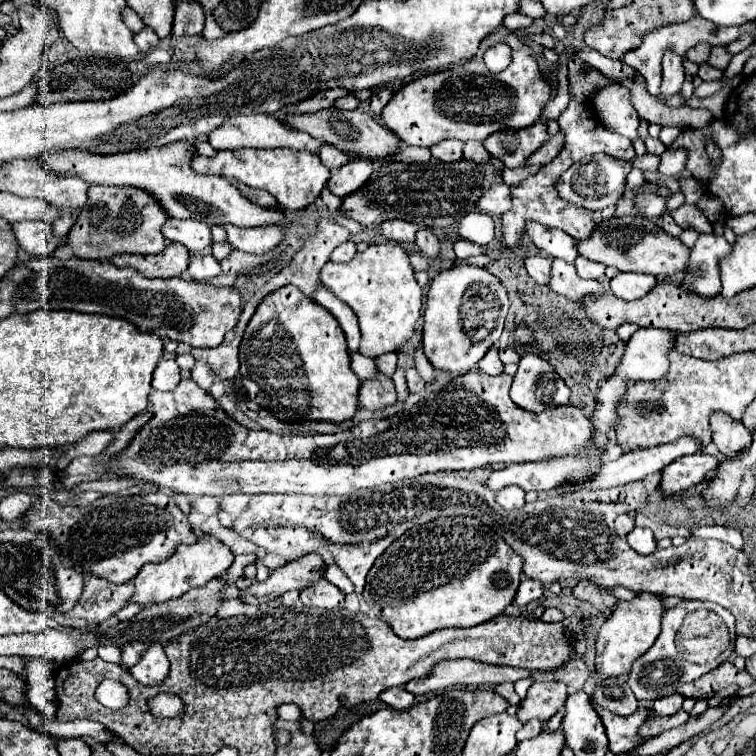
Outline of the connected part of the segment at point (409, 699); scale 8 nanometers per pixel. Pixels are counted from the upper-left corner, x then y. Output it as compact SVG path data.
M394 686L394 688L388 688L380 694L380 700L386 702L388 706L396 708L396 710L406 710L414 704L414 696L410 692L406 692L402 686Z

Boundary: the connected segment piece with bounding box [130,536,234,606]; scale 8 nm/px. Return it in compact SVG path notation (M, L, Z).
M204 536L190 546L180 544L180 548L176 548L174 556L170 556L168 560L160 564L144 564L144 568L140 568L140 572L134 578L134 594L130 602L148 606L148 604L160 604L160 602L180 598L190 588L204 586L208 580L222 576L232 566L232 560L234 560L234 554L230 552L230 548L212 536Z

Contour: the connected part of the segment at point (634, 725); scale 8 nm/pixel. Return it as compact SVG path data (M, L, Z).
M594 704L594 710L598 712L598 716L600 716L600 720L602 720L604 728L606 728L610 750L614 754L628 752L628 750L632 750L640 742L638 728L640 728L640 724L646 721L648 709L638 708L634 714L628 717L616 716L616 714L604 710L598 704Z

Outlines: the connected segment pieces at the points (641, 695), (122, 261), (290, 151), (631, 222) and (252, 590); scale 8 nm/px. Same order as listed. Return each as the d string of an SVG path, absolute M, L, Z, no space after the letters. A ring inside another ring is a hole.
M682 600L678 606L674 606L674 608L670 608L670 610L664 610L664 614L662 614L662 632L660 632L658 640L654 642L654 646L652 646L644 656L640 656L640 658L632 664L632 672L630 672L630 678L628 678L627 681L628 686L632 688L632 692L636 694L636 698L638 698L640 702L654 702L654 700L658 700L660 696L670 696L670 694L676 692L678 686L682 686L682 684L686 684L686 682L692 682L692 680L700 678L702 674L706 674L708 670L714 668L712 664L704 664L704 666L688 664L688 660L684 660L682 656L678 656L678 650L676 650L676 646L672 644L672 636L676 636L676 628L680 628L684 616L686 616L688 612L692 612L692 610L698 610L698 608L712 608L716 614L720 614L724 620L728 620L726 624L730 624L730 632L734 630L734 616L732 616L726 608L722 608L722 606L714 604L714 602Z
M172 242L166 246L164 252L152 254L152 256L142 256L142 254L120 254L112 256L110 262L118 268L134 268L146 278L170 278L170 276L180 276L190 262L188 250Z
M236 148L236 150L218 150L214 156L206 158L194 152L192 170L198 174L218 174L230 180L238 180L250 188L264 188L286 210L302 210L310 206L322 192L322 186L330 178L328 168L320 162L318 154L308 150L294 150L294 148L274 148L274 150L260 150L260 148Z
M614 216L608 222L600 222L596 226L596 232L588 240L578 242L578 254L584 254L584 258L588 260L602 262L604 266L614 266L620 272L642 272L666 278L686 270L690 248L684 246L680 238L666 234L654 220L642 216L628 216L628 218L624 216L620 220ZM626 232L628 232L628 246L624 242Z
M306 554L282 568L270 572L268 580L254 582L250 588L242 590L242 600L246 604L264 604L280 598L288 590L304 590L324 576L326 562L318 554Z

